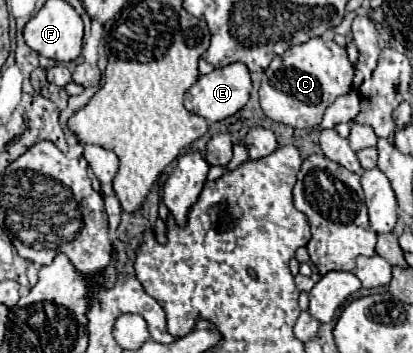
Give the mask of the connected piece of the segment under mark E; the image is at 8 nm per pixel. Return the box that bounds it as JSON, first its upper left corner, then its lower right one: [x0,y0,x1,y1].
[186,62,252,122]

